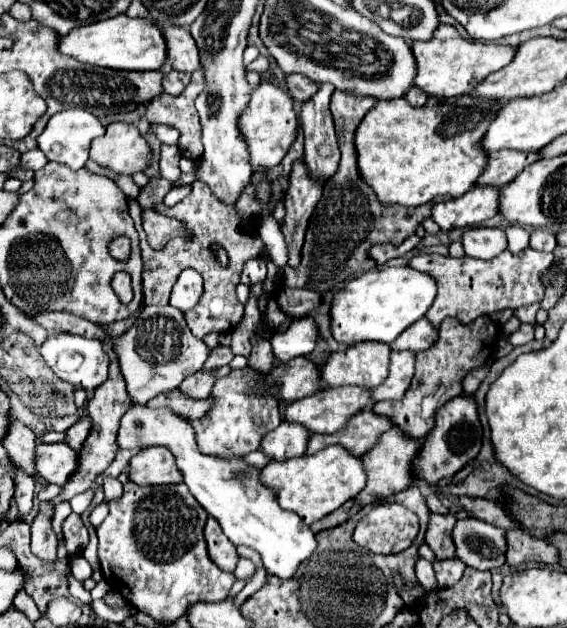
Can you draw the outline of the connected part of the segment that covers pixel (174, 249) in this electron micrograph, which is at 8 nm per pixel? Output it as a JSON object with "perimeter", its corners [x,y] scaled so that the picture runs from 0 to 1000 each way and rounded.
{"perimeter":[[[344,288],[337,307],[319,317],[309,330],[291,330],[287,323],[277,326],[280,339],[316,349],[326,355],[326,377],[312,377],[298,384],[287,396],[273,400],[263,393],[257,371],[249,361],[250,334],[240,318],[228,318],[228,341],[236,352],[238,365],[249,381],[249,403],[252,403],[252,468],[257,486],[296,486],[300,465],[312,443],[325,427],[344,428],[358,441],[358,470],[351,482],[326,495],[330,521],[344,537],[362,537],[365,530],[393,530],[407,527],[429,505],[429,486],[418,479],[414,457],[422,454],[422,438],[429,419],[460,406],[464,384],[446,368],[429,368],[429,349],[446,349],[467,342],[471,333],[450,323],[443,298],[432,301],[429,314],[422,317],[418,330],[393,326],[372,301],[358,288]]]}

